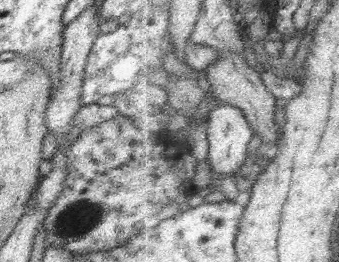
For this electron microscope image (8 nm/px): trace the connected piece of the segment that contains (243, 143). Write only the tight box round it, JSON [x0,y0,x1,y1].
[207,105,257,177]

